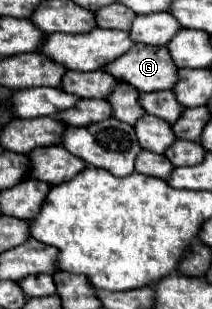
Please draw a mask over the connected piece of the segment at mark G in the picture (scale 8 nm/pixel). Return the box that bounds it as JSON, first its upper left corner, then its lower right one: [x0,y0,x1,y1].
[103,43,179,93]

